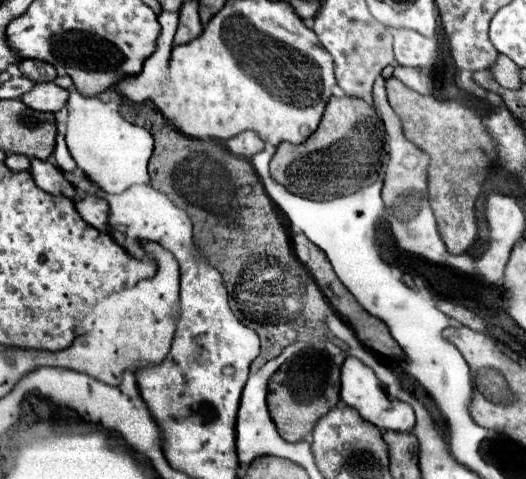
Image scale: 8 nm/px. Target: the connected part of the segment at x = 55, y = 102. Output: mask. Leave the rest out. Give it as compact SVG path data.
M42 82L42 84L36 84L30 92L22 94L20 100L32 110L58 112L68 100L68 90L56 86L54 82Z

